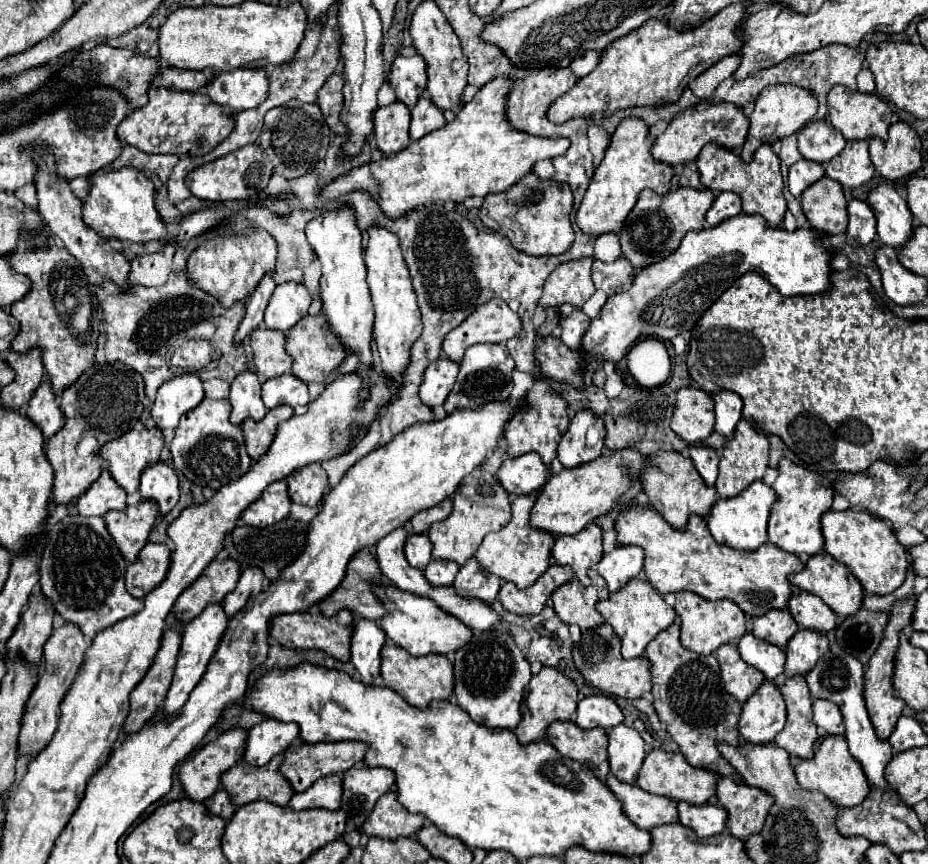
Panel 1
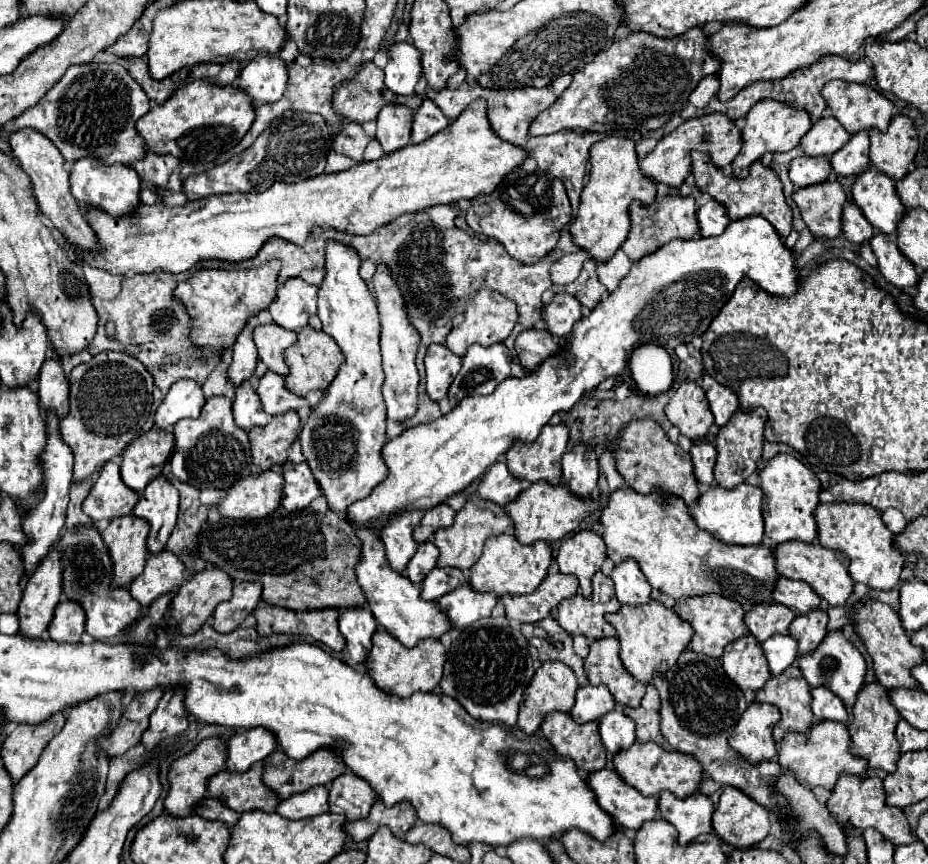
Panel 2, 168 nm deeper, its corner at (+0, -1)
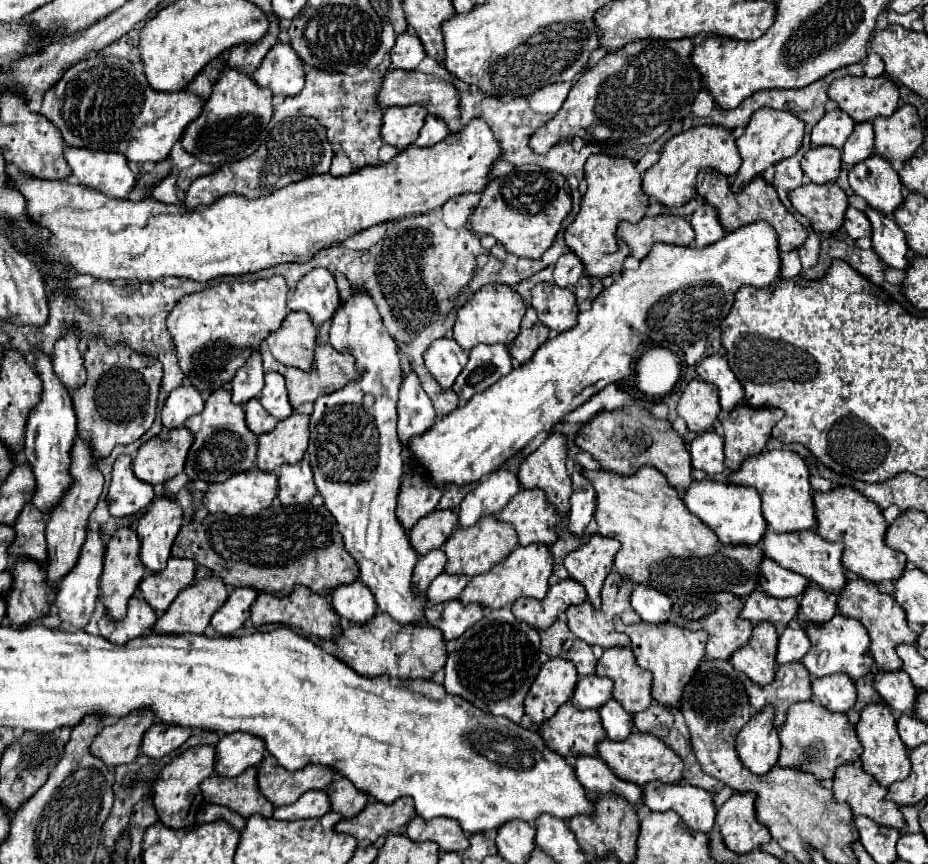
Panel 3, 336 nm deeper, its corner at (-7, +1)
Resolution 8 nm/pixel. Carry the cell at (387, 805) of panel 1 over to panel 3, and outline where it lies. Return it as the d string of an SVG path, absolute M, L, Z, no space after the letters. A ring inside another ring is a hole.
M408 797L398 799L394 805L370 801L360 815L352 819L342 819L340 823L336 823L334 829L354 835L358 841L374 843L382 835L400 833L402 827L412 819L412 813L414 801Z

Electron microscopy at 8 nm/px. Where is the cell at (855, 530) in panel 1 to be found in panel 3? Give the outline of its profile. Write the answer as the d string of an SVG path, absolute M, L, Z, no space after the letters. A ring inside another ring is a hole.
M838 485L826 493L816 491L814 493L814 509L816 509L816 533L826 541L840 541L844 543L842 551L842 563L852 573L860 575L866 581L880 583L886 579L896 579L904 571L906 557L904 553L890 549L884 543L886 533L886 519L882 515L882 509L866 499L860 491L856 491L850 485Z

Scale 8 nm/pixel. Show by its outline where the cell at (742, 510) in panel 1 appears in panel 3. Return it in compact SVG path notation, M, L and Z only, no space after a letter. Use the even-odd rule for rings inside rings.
M704 479L704 481L692 481L684 489L682 499L686 507L702 523L706 523L724 545L758 545L762 541L762 535L766 531L766 521L762 517L760 495L756 493L756 489ZM744 541L756 541L756 543L744 543Z

